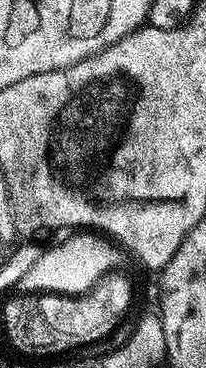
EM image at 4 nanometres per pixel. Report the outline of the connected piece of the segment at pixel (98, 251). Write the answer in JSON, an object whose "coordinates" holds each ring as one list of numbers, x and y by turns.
{"coordinates":[[84,230,73,233,60,244,47,247,33,268,24,275,18,285,21,293,56,292,66,295,82,295,92,289,112,271,120,270,127,255,113,242,97,233]]}

